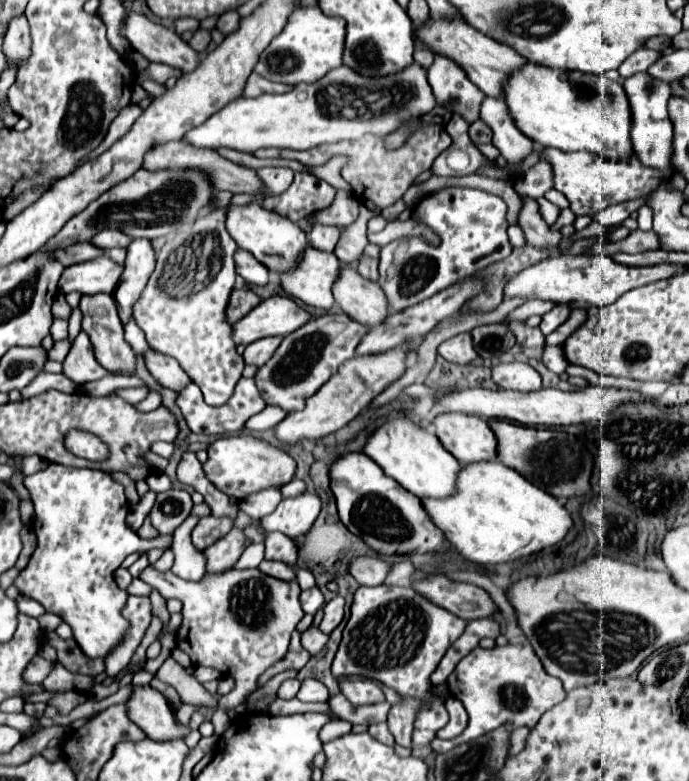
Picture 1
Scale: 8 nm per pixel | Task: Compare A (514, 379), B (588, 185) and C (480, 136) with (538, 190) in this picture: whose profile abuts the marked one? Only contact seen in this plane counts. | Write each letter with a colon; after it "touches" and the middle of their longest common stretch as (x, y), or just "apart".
A: apart
B: touches (551, 170)
C: apart

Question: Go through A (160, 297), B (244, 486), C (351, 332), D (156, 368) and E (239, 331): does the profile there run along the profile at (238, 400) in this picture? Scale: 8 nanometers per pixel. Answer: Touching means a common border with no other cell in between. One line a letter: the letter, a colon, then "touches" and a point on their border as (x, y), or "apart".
A: touches (204, 398)
B: touches (228, 434)
C: touches (259, 391)
D: touches (184, 386)
E: apart

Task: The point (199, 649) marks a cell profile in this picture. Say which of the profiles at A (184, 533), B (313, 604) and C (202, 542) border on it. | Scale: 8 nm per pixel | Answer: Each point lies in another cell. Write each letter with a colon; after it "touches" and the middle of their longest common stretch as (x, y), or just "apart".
A: touches (187, 579)
B: touches (300, 604)
C: apart

